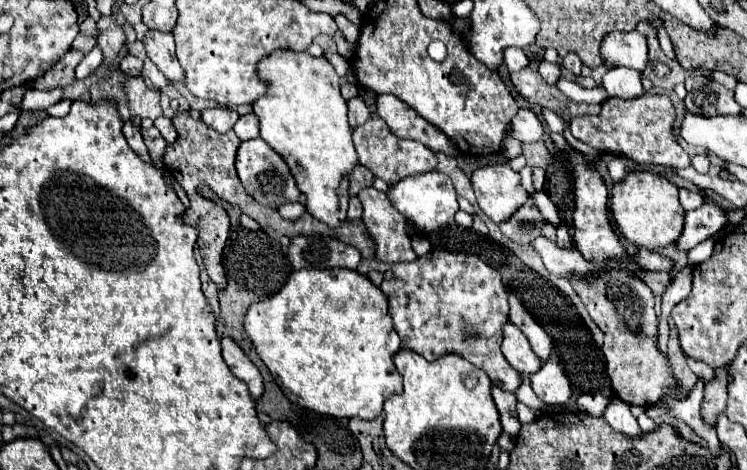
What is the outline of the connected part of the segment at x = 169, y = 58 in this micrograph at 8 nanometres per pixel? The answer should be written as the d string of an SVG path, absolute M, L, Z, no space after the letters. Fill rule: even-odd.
M149 30L145 40L147 56L153 60L153 64L161 70L161 74L169 82L185 82L185 70L181 68L177 56L175 56L175 44L171 32L153 32Z

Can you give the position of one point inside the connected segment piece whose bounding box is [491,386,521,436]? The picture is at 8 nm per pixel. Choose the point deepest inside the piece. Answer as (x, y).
(505, 401)

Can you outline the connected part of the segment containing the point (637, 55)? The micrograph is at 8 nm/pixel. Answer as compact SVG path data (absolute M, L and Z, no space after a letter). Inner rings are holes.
M639 30L631 32L611 32L601 44L605 66L625 66L635 70L645 70L647 56L647 36Z

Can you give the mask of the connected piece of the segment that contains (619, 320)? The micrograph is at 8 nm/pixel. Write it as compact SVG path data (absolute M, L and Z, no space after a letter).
M623 270L603 272L595 282L585 282L577 276L569 276L567 280L579 294L593 322L597 322L597 326L605 334L605 344L601 350L615 396L619 396L627 404L643 408L657 404L663 396L671 392L677 396L677 400L685 400L689 396L685 390L677 390L679 382L673 376L669 356L657 350L659 320L653 308L653 292L643 280Z

